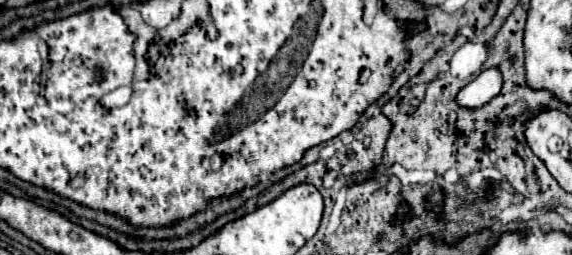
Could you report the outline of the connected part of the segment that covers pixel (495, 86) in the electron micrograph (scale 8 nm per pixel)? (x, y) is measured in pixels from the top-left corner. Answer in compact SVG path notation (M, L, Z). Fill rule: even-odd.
M497 69L483 71L475 81L471 81L467 87L463 87L457 95L457 103L465 109L481 107L493 99L501 91L501 73Z

